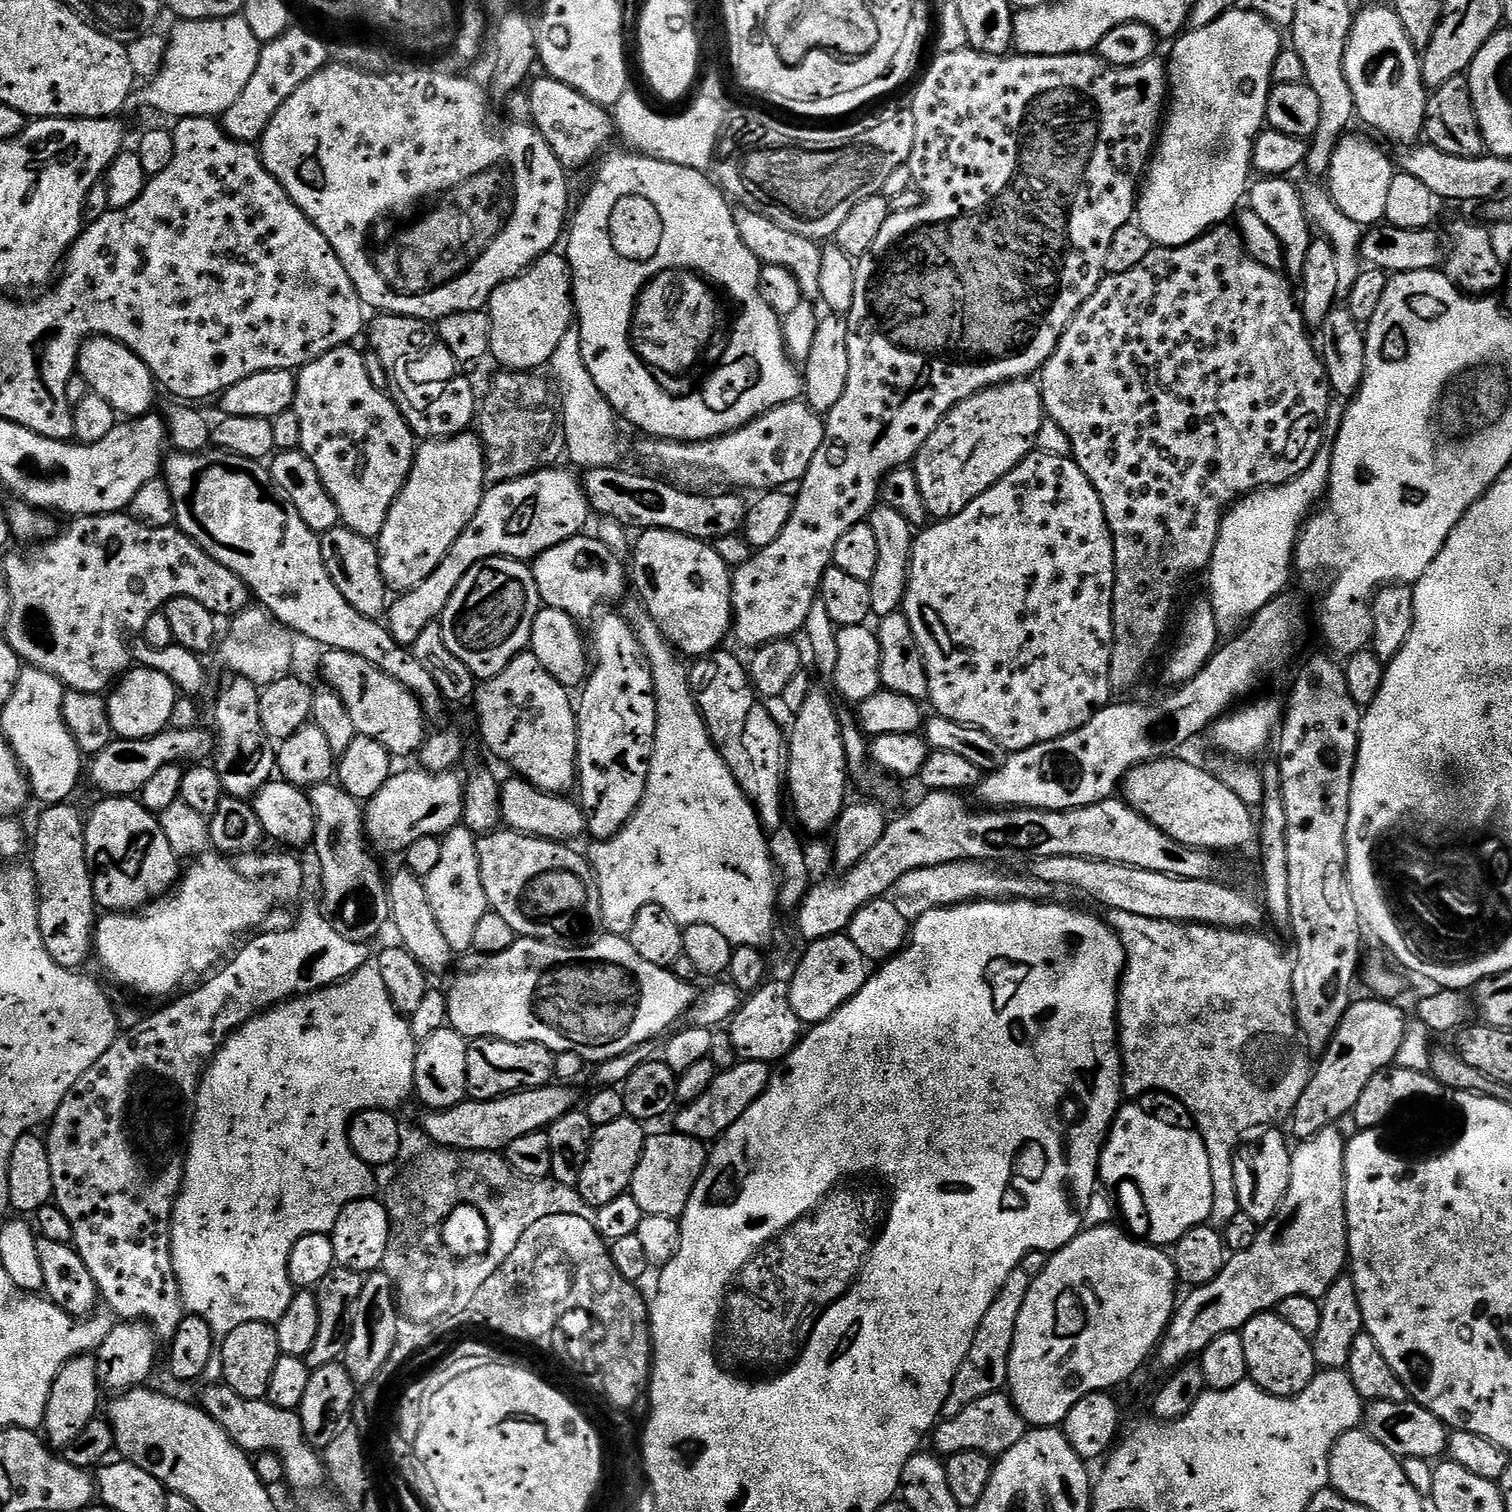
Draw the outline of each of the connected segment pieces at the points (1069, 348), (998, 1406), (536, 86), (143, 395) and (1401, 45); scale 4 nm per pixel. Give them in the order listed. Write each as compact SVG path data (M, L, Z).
M1217 226L1181 248L1153 247L1152 252L1146 254L1138 266L1134 266L1134 270L1126 270L1126 274L1105 275L1094 294L1090 294L1088 301L1076 311L1076 317L1062 334L1060 345L1038 373L1040 397L1044 400L1047 419L1058 425L1062 434L1066 434L1072 447L1072 459L1082 474L1090 478L1102 502L1114 542L1116 585L1112 595L1110 686L1116 694L1134 691L1143 682L1156 655L1163 650L1164 639L1168 636L1168 627L1172 624L1172 615L1176 612L1176 603L1184 587L1188 580L1194 579L1200 571L1203 573L1212 563L1220 524L1228 509L1261 488L1277 488L1279 484L1290 483L1305 472L1325 447L1328 406L1333 390L1328 385L1328 375L1313 333L1300 312L1297 293L1294 288L1292 292L1287 284L1289 281L1279 271L1267 269L1252 258L1240 232L1235 227L1228 227Z
M1001 1390L970 1402L970 1406L962 1409L957 1416L941 1419L934 1429L934 1448L945 1457L958 1454L962 1450L978 1450L993 1458L999 1458L1006 1450L1010 1450L1010 1446L1018 1446L1018 1442L1022 1442L1028 1431L1030 1425L1017 1410L1011 1395Z
M551 78L543 79L533 79L527 89L528 108L532 111L531 123L542 134L542 138L546 138L550 150L554 150L564 169L584 168L609 147L607 144L611 142L612 136L614 140L613 113L601 104L590 102L562 82Z
M93 336L85 340L80 348L78 374L86 378L89 389L95 395L106 398L106 402L110 402L110 406L114 406L121 417L147 416L153 411L152 403L156 400L156 392L158 393L155 376L146 362L138 358L138 354L117 340L111 340L108 336Z
M1395 7L1368 8L1365 12L1357 11L1352 22L1345 50L1344 72L1356 103L1355 115L1364 124L1369 124L1376 132L1381 132L1388 140L1396 144L1412 146L1421 139L1424 130L1424 115L1428 105L1429 89L1424 86L1420 56L1410 41L1400 21Z

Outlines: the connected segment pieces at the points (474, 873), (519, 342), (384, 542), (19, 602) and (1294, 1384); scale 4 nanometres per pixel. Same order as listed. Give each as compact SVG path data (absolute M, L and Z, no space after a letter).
M463 826L451 828L442 838L442 859L438 866L430 870L426 878L430 906L434 906L434 916L442 926L442 934L450 942L453 953L468 954L472 952L474 930L490 909L486 890L482 886L482 874L476 849L477 835Z
M553 250L546 253L541 260L533 262L532 267L525 270L520 276L516 276L513 280L508 280L505 284L500 284L498 290L494 290L494 294L488 299L487 314L492 325L490 326L490 356L500 363L499 367L504 370L514 372L532 372L540 370L540 367L547 365L551 361L554 350L558 350L558 342L562 342L562 338L566 335L566 330L573 327L574 324L574 301L572 298L572 267L568 265L567 255L561 254L559 251Z
M476 434L424 440L417 447L408 481L390 506L378 537L382 578L393 593L403 594L426 582L462 530L470 526L484 501L484 465L484 446Z
M111 512L105 516L78 516L69 524L72 525L61 536L53 535L47 542L41 543L37 547L40 549L30 553L28 560L24 556L8 556L2 564L2 570L8 579L10 602L12 603L6 629L8 644L16 651L16 655L25 665L49 672L51 676L60 680L65 689L73 692L107 693L110 685L119 681L129 671L130 665L133 663L129 634L143 633L146 622L150 622L152 615L161 611L164 605L174 598L194 598L194 602L202 602L202 606L206 606L206 610L210 610L218 618L224 618L224 616L233 618L249 607L250 593L246 582L242 582L242 578L238 578L238 574L234 574L234 570L226 570L226 566L222 566L222 562L218 562L213 556L203 552L185 532L181 532L175 526L152 528L149 524L142 524L132 515L124 512Z
M1275 1311L1259 1312L1257 1316L1250 1318L1250 1322L1244 1324L1240 1337L1242 1347L1246 1349L1248 1380L1264 1392L1272 1396L1297 1396L1316 1377L1318 1365L1311 1339L1298 1334L1294 1326L1282 1322Z

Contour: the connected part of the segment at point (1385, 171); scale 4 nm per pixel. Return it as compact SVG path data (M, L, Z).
M1345 135L1333 154L1333 162L1326 177L1333 202L1354 222L1361 226L1376 226L1384 220L1386 197L1394 175L1394 164L1387 156L1360 136Z

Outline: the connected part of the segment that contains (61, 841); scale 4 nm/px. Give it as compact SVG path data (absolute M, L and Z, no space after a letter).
M65 802L43 809L44 813L36 824L36 836L34 832L30 840L30 867L36 875L36 898L40 902L38 926L42 930L46 950L50 950L50 958L54 958L58 966L80 970L94 952L98 905L86 862L86 820L83 815L80 817L74 805Z

